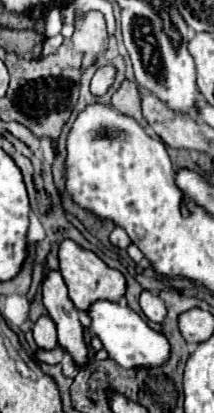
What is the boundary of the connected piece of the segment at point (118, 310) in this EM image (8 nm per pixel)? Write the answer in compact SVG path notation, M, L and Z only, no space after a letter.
M98 301L90 305L90 311L86 311L90 317L90 331L102 341L102 347L108 351L108 357L114 359L118 365L130 369L130 367L158 367L168 361L170 357L170 343L168 339L150 329L148 323L134 313L124 303L110 303L110 301Z

